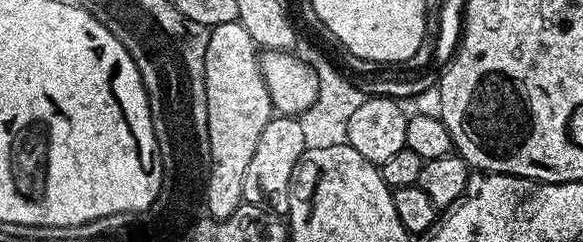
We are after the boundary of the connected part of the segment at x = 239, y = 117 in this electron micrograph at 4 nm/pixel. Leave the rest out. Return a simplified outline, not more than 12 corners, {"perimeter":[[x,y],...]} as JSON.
{"perimeter":[[239,20],[213,26],[206,128],[217,220],[274,116],[256,41]]}

